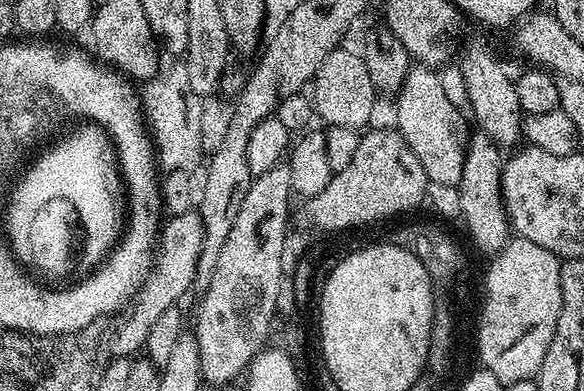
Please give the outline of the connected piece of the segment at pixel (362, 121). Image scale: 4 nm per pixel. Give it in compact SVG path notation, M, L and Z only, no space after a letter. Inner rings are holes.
M338 48L332 50L319 64L317 74L311 83L311 97L313 108L318 119L325 121L326 127L342 126L360 131L368 127L373 118L373 109L377 106L379 95L371 84L371 75L367 72L367 64L360 53L353 50ZM365 126L365 127L361 127Z

